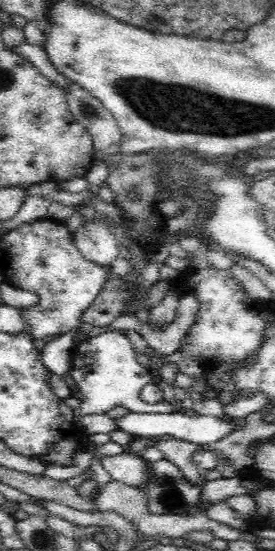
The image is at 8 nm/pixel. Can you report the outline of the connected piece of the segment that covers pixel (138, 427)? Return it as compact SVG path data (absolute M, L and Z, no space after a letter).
M180 412L170 414L148 414L148 413L128 413L123 417L118 417L115 423L124 432L129 432L136 437L160 437L164 434L173 436L174 439L185 440L188 442L194 442L196 444L214 444L218 440L222 440L224 436L230 432L238 430L241 427L242 421L219 418L209 415L199 415L196 412L190 414L184 414Z

